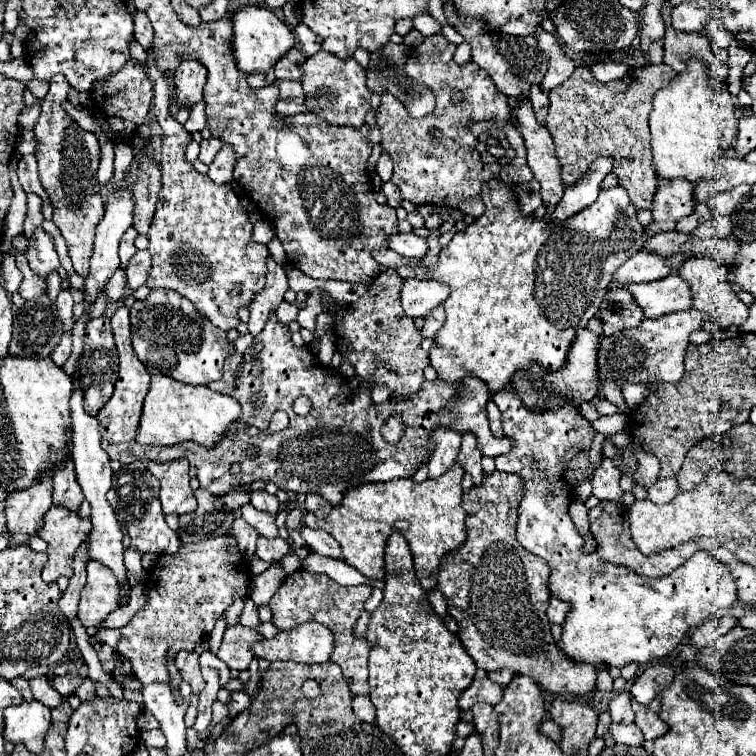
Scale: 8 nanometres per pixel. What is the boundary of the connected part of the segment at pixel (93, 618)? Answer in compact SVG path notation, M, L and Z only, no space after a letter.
M88 562L88 582L82 590L78 618L80 622L90 626L100 626L102 620L116 610L116 598L120 598L120 586L116 582L116 576L108 566L100 566L100 562Z

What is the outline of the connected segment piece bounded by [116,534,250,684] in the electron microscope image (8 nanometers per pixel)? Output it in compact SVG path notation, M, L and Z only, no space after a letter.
M232 534L222 538L204 538L198 544L190 544L176 554L160 554L154 568L150 570L150 578L146 582L148 588L148 602L142 610L134 614L128 626L120 630L122 638L116 646L118 654L124 656L132 664L134 676L142 682L170 682L168 672L168 654L176 654L180 650L192 652L196 648L196 642L210 636L216 620L222 616L222 612L238 598L244 598L250 584L250 572L248 562L240 554L238 544Z

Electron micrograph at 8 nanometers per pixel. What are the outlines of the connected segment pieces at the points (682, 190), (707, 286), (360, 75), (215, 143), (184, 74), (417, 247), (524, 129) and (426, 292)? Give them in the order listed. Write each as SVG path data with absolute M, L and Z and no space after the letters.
M678 178L672 182L658 180L658 192L652 202L652 222L644 230L646 238L652 238L660 232L676 230L676 224L682 216L690 216L694 212L694 186L686 180Z
M688 258L682 264L682 268L678 270L678 274L690 284L692 308L702 310L708 316L716 318L714 322L720 324L722 328L730 328L730 326L740 328L746 322L746 318L748 318L748 306L736 296L736 292L732 290L732 284L728 284L728 280L726 280L728 268L726 266L720 266L712 258Z
M320 50L310 56L302 68L302 86L306 90L306 106L310 112L324 116L330 124L338 126L360 128L364 124L364 116L370 110L370 92L366 88L366 72L354 58L340 60L334 54Z
M208 138L208 140L202 140L200 142L200 160L204 164L210 164L214 160L214 156L220 152L222 148L222 142L218 138Z
M184 60L174 72L176 86L176 102L178 106L192 108L202 100L204 84L206 84L206 68L196 60Z
M412 232L392 234L392 238L388 238L388 248L398 252L400 256L424 256L428 252L426 238L420 238Z
M516 100L514 110L518 130L522 132L526 142L528 166L542 186L542 200L546 206L558 206L564 194L564 182L560 178L560 162L556 158L550 132L546 130L546 126L538 124L528 100Z
M410 278L404 282L400 300L408 318L422 318L432 308L440 306L450 294L450 288L438 280Z

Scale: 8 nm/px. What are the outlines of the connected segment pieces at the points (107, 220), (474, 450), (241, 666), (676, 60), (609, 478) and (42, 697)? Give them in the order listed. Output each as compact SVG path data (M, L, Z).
M120 188L108 194L108 200L104 202L104 216L96 226L96 238L94 238L94 256L90 260L90 274L84 278L86 280L86 294L90 300L94 300L104 284L112 278L112 274L120 268L120 258L118 258L118 244L124 232L132 226L132 216L134 216L134 194L130 188Z
M464 434L462 436L462 448L460 448L460 454L458 454L458 464L464 468L464 472L468 472L472 476L472 482L476 486L480 486L484 474L482 474L482 466L480 466L480 460L482 460L482 454L476 446L476 436L472 434Z
M232 626L224 632L218 658L230 670L238 670L238 672L246 670L254 658L254 654L250 652L250 642L258 642L258 640L262 640L262 636L256 630L244 626Z
M666 2L662 8L662 16L666 20L666 36L664 36L664 62L672 66L676 72L686 70L686 60L688 58L700 58L708 66L714 66L718 62L710 40L696 32L676 32L670 26L670 12L672 6Z
M604 458L602 464L592 474L592 494L598 500L620 500L620 470L614 466L612 460Z
M36 676L30 680L30 688L32 688L32 694L38 702L42 702L44 706L48 708L56 708L60 702L62 702L62 696L58 694L56 688L50 686L48 678L46 676Z

